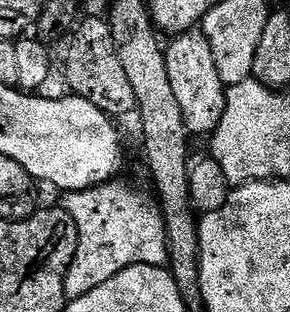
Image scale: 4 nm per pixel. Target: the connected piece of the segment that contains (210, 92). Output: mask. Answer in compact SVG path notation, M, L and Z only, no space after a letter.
M190 30L174 35L170 40L173 41L167 44L167 47L164 49L167 75L170 78L172 93L175 94L175 101L179 102L179 108L185 119L186 130L194 137L208 137L217 129L219 122L223 118L227 85L219 78L219 70L215 70L215 58L211 55L211 46L207 42L204 32Z

